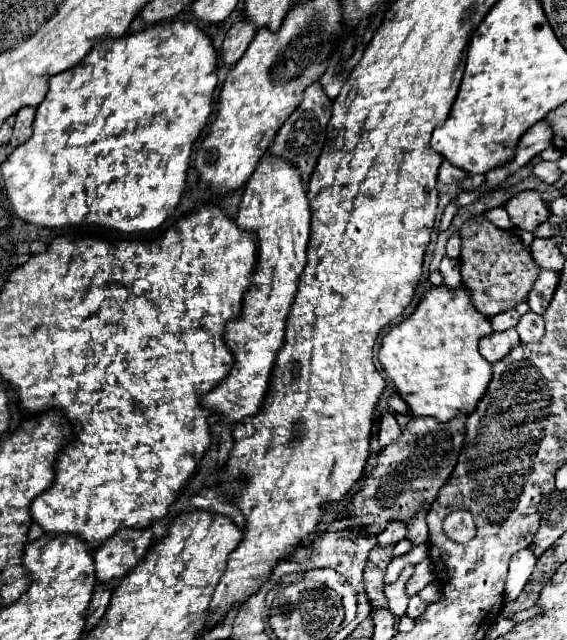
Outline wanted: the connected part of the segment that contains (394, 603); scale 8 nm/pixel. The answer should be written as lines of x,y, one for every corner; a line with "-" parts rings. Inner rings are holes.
406,566
404,572
400,574
400,578
398,578
396,582
384,586
384,596
386,596
386,600
388,600
388,608
390,608
390,612
396,614
396,616
404,616
404,614
406,614
406,608
408,608
408,606
406,606
404,584
406,584
406,580
412,576
412,572
414,572
414,566

